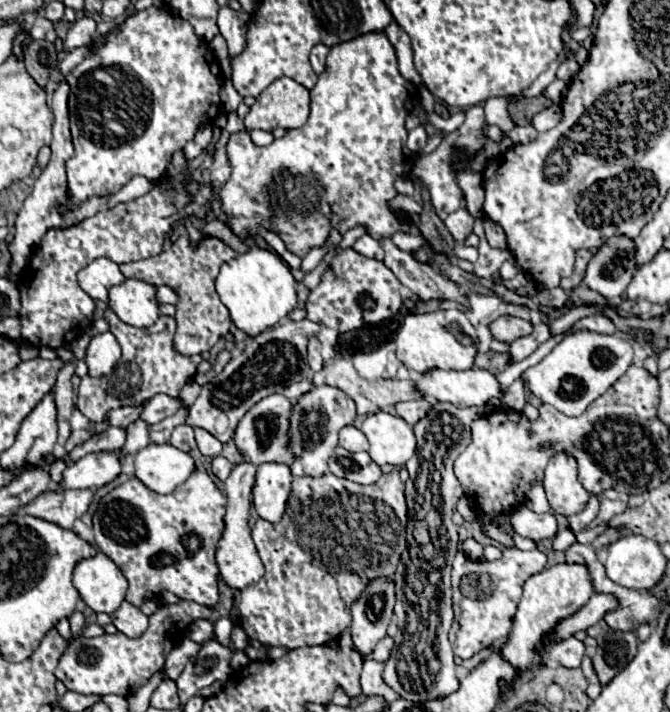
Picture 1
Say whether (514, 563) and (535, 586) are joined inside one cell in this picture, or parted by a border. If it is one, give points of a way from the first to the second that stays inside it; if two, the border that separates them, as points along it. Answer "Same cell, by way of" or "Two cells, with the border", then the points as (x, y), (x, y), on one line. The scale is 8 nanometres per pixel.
Two cells, with the border (503, 641), (511, 633), (513, 618), (521, 601), (525, 582), (531, 576), (543, 572), (546, 567)

